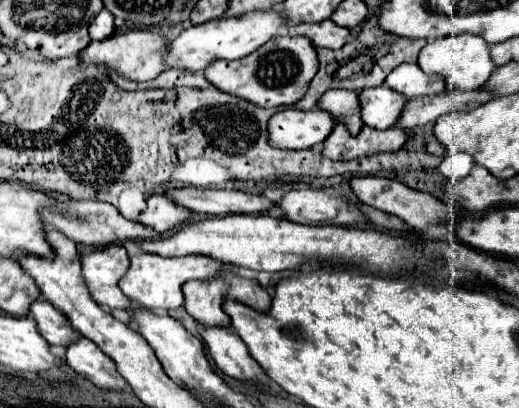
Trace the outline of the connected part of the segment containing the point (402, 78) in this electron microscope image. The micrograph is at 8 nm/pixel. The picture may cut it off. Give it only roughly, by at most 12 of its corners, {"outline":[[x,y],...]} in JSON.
{"outline":[[403,63],[385,85],[407,99],[445,89],[443,77]]}

